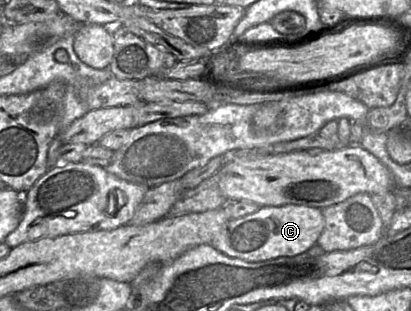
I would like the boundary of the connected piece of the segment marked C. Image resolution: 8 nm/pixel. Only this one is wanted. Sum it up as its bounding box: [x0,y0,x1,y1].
[209,205,324,262]

